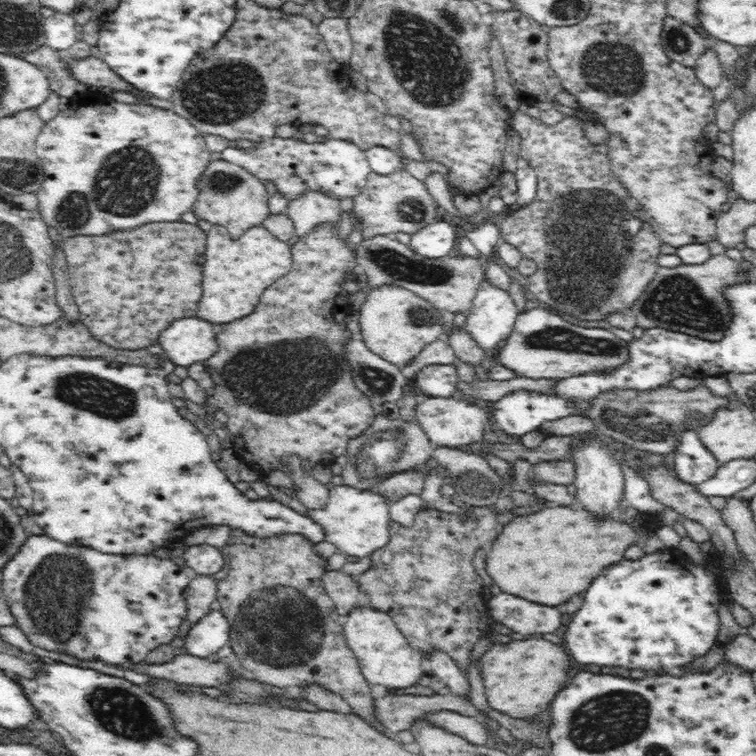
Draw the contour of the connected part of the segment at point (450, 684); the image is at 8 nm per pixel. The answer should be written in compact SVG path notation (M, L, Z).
M436 651L430 653L427 659L431 666L430 672L444 681L446 691L468 698L471 692L468 679L448 653Z

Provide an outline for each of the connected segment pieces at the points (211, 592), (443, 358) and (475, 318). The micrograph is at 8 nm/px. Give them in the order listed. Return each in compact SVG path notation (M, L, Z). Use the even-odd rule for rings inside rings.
M193 574L183 597L188 605L188 620L193 625L212 611L210 604L217 600L217 581L211 575Z
M438 338L432 344L428 344L416 359L408 366L400 367L402 374L411 379L411 376L417 373L420 369L426 366L434 365L453 365L456 362L456 354L454 350L448 345L448 341L444 338Z
M483 279L467 315L469 336L482 350L496 356L512 334L519 311L509 292Z

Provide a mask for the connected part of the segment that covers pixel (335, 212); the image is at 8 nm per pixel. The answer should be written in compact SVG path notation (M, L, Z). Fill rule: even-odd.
M306 190L288 202L284 213L293 220L295 233L302 237L318 224L336 224L340 220L341 209L338 199L318 190Z

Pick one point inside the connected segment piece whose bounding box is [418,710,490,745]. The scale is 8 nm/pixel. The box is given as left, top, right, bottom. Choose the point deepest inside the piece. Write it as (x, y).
(472, 729)

